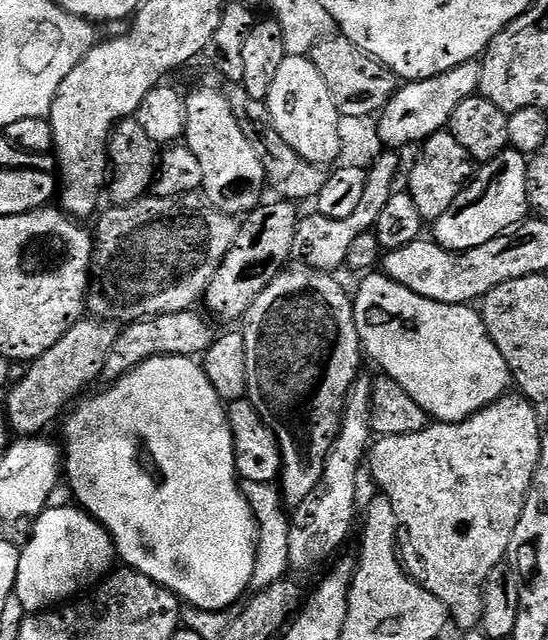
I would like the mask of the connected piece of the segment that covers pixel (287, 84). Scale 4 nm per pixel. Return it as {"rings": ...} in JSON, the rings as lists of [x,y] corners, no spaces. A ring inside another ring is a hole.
{"rings":[[[287,55],[278,65],[278,73],[274,73],[274,81],[270,84],[270,93],[266,100],[268,112],[272,118],[274,129],[306,161],[321,165],[335,164],[340,158],[338,137],[340,110],[334,105],[334,97],[326,81],[322,81],[322,73],[312,64],[311,58],[302,55]]]}

